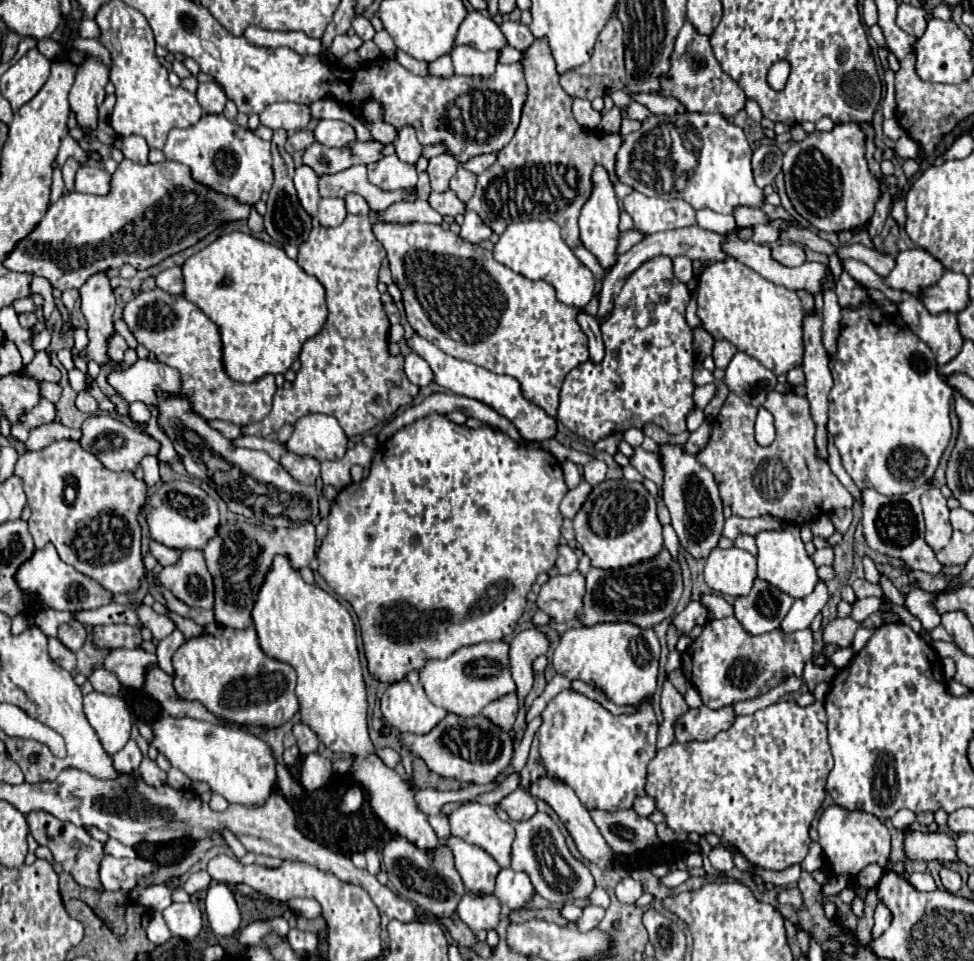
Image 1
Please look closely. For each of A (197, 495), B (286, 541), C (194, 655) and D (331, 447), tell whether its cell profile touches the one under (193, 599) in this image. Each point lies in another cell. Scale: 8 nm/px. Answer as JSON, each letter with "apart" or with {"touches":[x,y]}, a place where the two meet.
{"A":{"touches":[192,548]},"B":{"touches":[211,577]},"C":"apart","D":"apart"}

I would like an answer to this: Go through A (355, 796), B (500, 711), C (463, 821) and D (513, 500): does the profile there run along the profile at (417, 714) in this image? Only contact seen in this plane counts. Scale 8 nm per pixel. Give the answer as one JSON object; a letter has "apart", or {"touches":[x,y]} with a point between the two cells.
{"A":"apart","B":"apart","C":"apart","D":{"touches":[394,681]}}

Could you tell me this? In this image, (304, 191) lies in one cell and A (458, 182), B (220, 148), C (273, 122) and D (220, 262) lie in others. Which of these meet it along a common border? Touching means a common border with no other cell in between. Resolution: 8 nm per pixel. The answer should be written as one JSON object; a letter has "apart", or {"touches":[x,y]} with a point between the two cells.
{"A":"apart","B":"apart","C":"apart","D":"apart"}

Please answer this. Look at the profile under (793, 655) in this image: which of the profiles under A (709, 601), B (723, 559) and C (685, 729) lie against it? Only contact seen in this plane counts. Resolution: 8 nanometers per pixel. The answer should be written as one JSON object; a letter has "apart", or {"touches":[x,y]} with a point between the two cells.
{"A":{"touches":[721,618]},"B":"apart","C":{"touches":[718,707]}}

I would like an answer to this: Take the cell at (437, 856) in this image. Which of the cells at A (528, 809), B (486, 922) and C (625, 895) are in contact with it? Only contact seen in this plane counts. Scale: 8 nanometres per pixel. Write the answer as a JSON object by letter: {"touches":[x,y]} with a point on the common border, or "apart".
{"A":"apart","B":{"touches":[459,901]},"C":"apart"}

